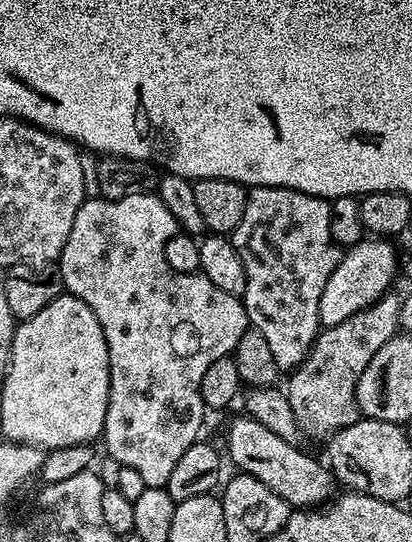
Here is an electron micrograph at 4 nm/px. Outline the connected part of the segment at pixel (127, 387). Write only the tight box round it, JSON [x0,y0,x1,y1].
[59,193,250,487]

